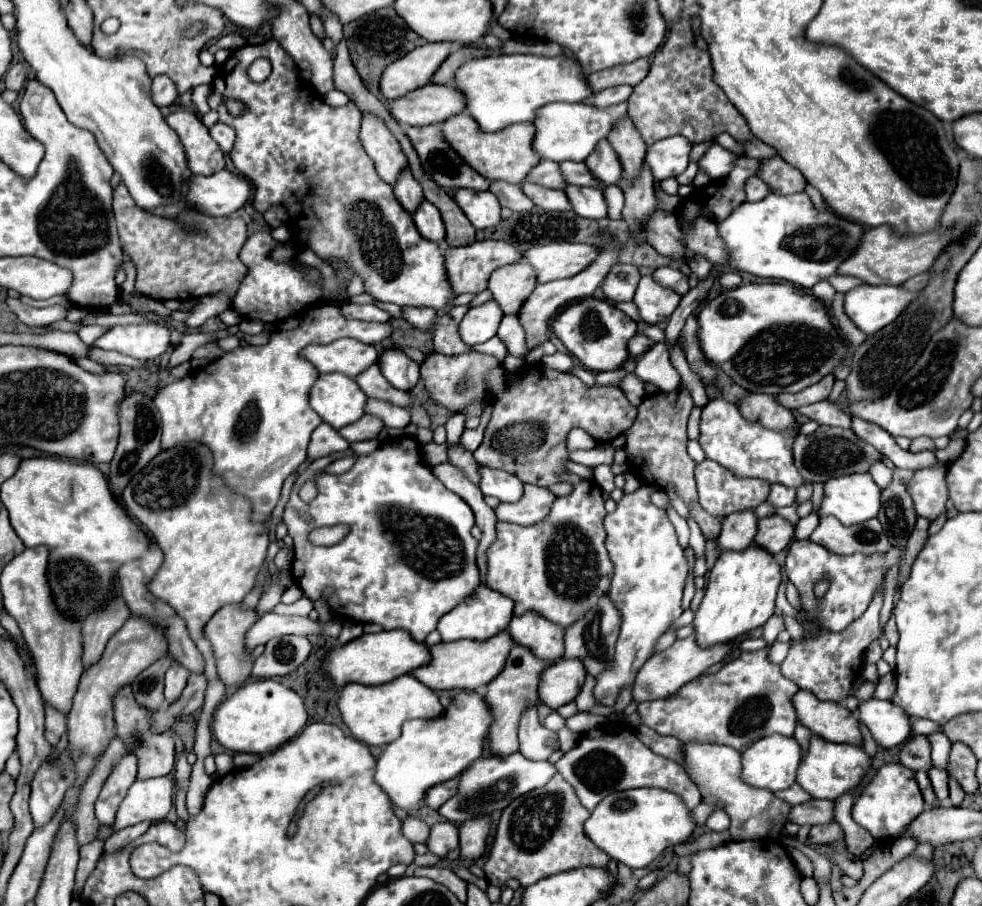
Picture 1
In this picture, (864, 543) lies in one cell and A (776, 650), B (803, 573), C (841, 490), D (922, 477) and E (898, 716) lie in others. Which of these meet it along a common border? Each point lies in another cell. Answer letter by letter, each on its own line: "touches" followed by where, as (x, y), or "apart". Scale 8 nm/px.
A: apart
B: touches (842, 554)
C: touches (846, 525)
D: apart
E: apart

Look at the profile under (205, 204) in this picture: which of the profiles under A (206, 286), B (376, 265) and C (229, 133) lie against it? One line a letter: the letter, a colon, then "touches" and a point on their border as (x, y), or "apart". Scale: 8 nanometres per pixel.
A: touches (212, 215)
B: touches (248, 180)
C: apart

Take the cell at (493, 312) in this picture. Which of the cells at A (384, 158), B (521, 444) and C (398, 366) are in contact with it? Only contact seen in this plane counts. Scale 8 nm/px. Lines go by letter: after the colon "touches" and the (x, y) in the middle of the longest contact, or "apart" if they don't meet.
A: apart
B: apart
C: apart

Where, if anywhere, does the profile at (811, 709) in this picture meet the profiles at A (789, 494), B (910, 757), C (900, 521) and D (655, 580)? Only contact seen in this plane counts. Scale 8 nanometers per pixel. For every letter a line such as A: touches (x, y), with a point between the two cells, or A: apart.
A: apart
B: apart
C: apart
D: apart

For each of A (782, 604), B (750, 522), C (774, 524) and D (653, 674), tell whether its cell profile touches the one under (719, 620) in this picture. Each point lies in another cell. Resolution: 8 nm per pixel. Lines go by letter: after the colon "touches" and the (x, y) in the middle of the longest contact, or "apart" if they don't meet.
A: touches (776, 597)
B: touches (737, 550)
C: touches (763, 548)
D: touches (709, 645)

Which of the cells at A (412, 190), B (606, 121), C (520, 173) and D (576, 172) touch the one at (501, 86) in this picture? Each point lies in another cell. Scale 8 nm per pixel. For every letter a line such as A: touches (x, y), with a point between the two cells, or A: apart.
A: apart
B: touches (553, 102)
C: touches (493, 131)
D: apart

